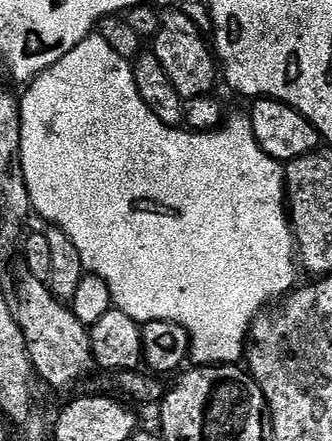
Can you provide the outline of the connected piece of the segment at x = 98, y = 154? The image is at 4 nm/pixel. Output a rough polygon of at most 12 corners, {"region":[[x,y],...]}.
{"region":[[99,35],[28,82],[32,212],[114,309],[246,356],[298,284],[248,116],[164,125]]}

